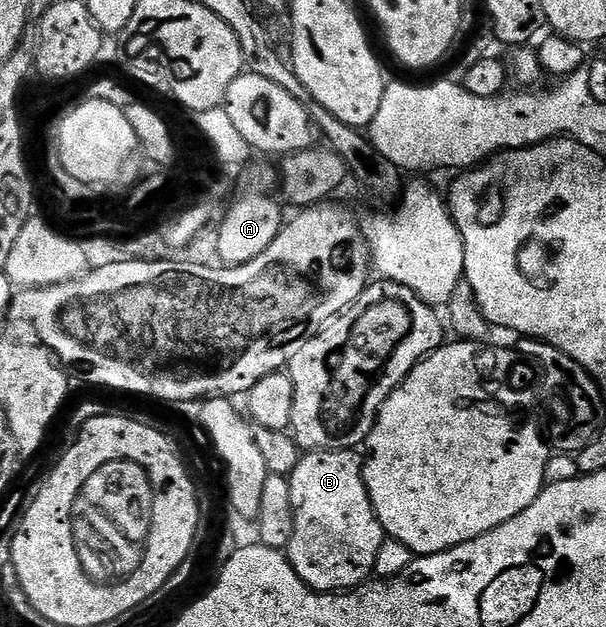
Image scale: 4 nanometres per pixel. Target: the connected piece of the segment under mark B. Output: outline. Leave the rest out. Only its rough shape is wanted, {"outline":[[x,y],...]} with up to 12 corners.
{"outline":[[354,449],[289,476],[285,551],[311,589],[354,590],[384,540]]}

